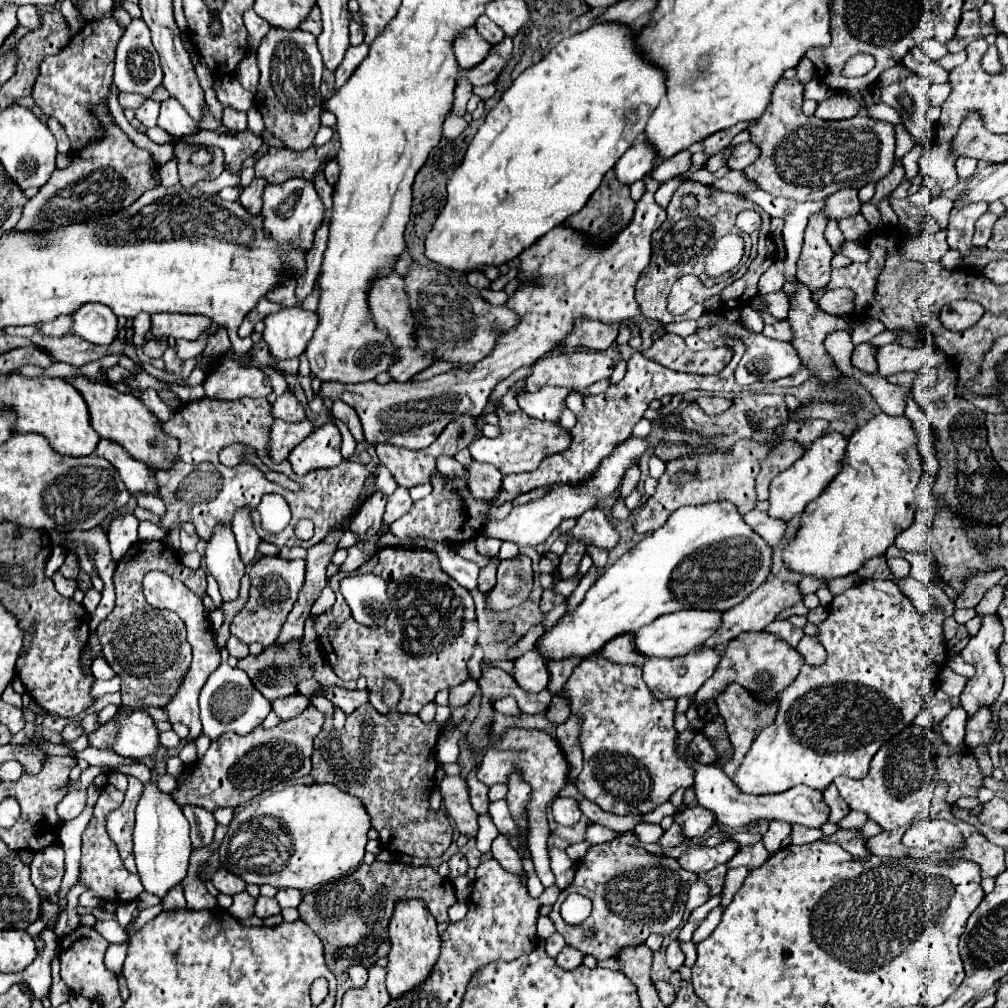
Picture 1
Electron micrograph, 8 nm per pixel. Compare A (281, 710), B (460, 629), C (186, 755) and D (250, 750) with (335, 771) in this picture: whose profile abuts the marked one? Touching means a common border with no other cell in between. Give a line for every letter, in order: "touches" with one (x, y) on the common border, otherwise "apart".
A: apart
B: touches (377, 710)
C: apart
D: touches (313, 751)

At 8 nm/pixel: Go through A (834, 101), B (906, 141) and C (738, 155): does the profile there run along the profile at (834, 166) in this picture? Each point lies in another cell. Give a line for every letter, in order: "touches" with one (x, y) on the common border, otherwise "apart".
A: touches (836, 119)
B: touches (895, 141)
C: touches (757, 156)

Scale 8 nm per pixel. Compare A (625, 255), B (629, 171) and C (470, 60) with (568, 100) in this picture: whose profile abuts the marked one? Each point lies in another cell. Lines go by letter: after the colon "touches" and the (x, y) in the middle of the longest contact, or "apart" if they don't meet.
A: touches (538, 239)
B: touches (622, 155)
C: apart

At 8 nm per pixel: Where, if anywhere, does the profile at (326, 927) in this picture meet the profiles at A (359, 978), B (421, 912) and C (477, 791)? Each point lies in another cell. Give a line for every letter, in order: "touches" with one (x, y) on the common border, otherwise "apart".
A: touches (352, 966)
B: touches (393, 910)
C: apart

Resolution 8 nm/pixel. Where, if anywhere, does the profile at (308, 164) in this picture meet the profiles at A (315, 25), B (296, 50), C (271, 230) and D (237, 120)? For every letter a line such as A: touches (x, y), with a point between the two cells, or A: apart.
A: apart
B: touches (297, 150)
C: touches (289, 178)
D: apart

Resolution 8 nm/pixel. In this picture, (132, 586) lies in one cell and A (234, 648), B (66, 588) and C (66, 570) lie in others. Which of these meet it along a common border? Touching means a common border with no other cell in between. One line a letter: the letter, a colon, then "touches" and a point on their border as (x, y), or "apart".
A: apart
B: apart
C: apart

